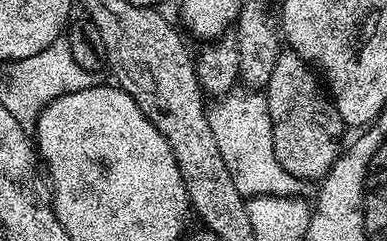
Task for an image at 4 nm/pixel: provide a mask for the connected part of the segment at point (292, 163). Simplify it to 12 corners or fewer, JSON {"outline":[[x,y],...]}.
{"outline":[[280,50],[265,96],[277,161],[322,180],[345,132],[320,76]]}

